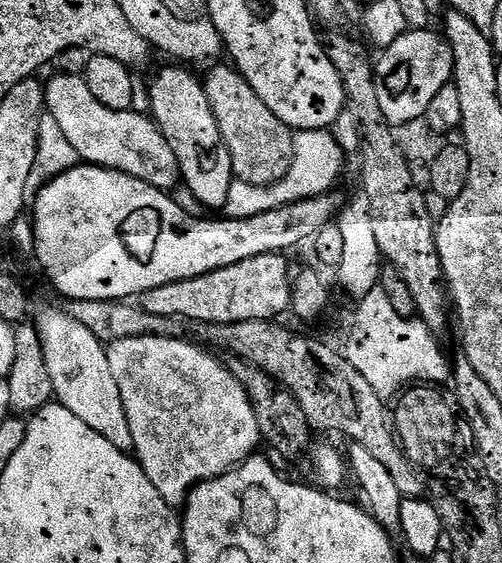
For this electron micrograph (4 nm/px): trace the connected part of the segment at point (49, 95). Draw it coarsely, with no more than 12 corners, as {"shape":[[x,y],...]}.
{"shape":[[83,75],[45,83],[46,114],[84,164],[170,192],[177,157],[154,119],[114,111]]}

